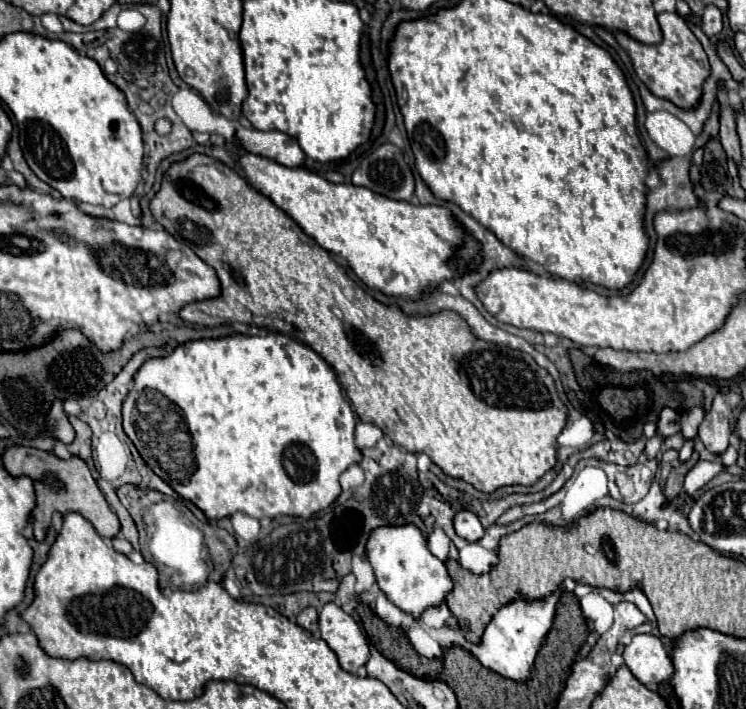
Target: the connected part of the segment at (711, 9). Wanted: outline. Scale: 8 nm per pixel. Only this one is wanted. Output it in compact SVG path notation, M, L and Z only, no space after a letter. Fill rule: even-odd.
M709 5L701 17L701 29L707 37L715 37L721 33L721 11L715 5Z

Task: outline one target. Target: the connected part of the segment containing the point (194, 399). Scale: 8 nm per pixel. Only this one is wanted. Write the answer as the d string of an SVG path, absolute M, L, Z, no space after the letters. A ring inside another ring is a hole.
M269 331L267 335L233 333L233 335L217 337L217 339L193 339L193 341L187 341L183 345L175 347L171 355L147 359L139 367L137 377L133 379L133 387L123 403L123 411L125 411L125 415L129 415L129 421L133 425L133 431L129 431L129 439L135 443L143 461L163 481L167 481L183 499L189 499L199 509L203 509L209 519L223 519L223 517L233 515L235 511L247 513L255 519L259 519L263 515L277 517L277 515L293 515L293 513L297 517L311 517L313 513L327 509L339 497L339 493L341 493L339 475L349 465L361 461L361 451L355 445L355 437L353 437L355 413L353 413L351 405L347 403L347 399L343 397L343 391L341 391L335 371L311 347L307 347L293 335L283 335L277 331ZM157 391L161 395L165 395L167 399L157 399Z

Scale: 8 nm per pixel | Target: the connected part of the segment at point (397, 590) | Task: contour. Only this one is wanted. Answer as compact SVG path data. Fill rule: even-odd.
M413 523L405 527L377 527L377 531L371 531L367 557L383 593L413 617L421 617L429 605L441 605L453 587L443 561L427 549L425 535L419 527L413 527Z

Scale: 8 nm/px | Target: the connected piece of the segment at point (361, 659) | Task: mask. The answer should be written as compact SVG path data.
M327 603L319 613L319 631L321 639L335 651L339 665L357 673L361 665L369 659L369 643L357 625L357 621L345 613L337 603Z

